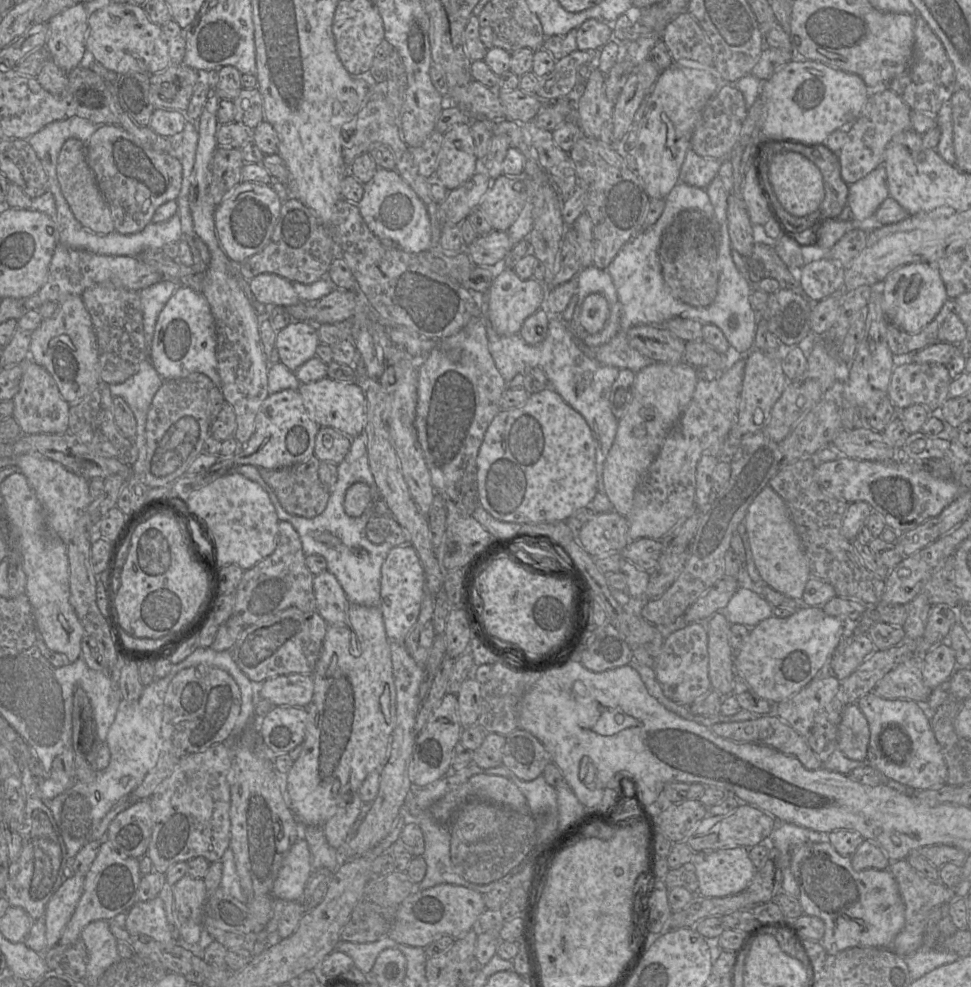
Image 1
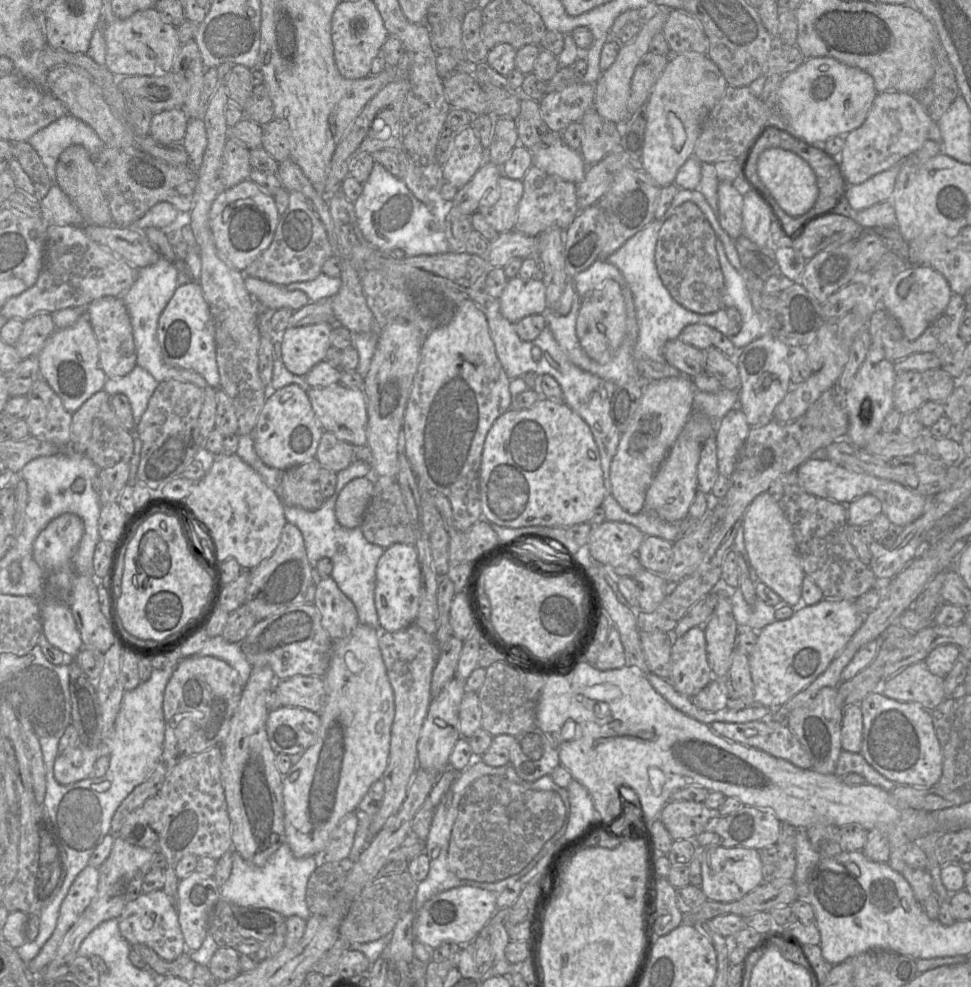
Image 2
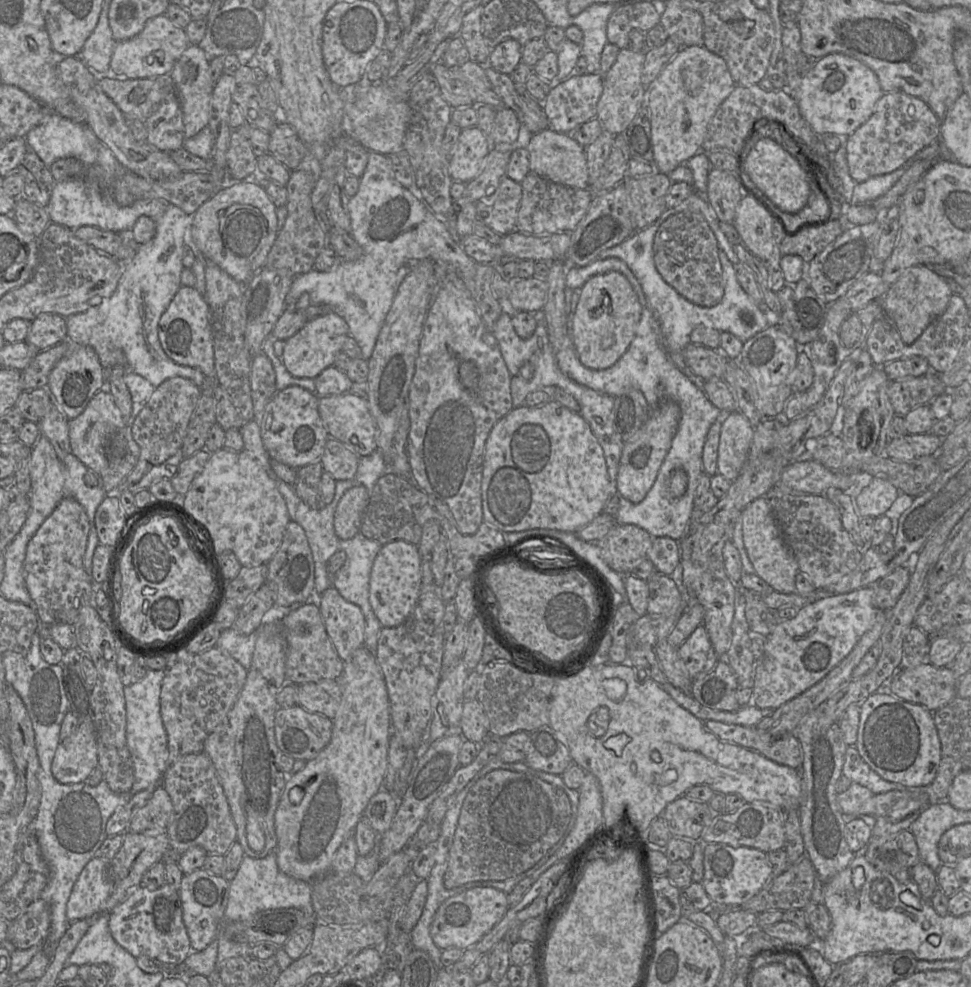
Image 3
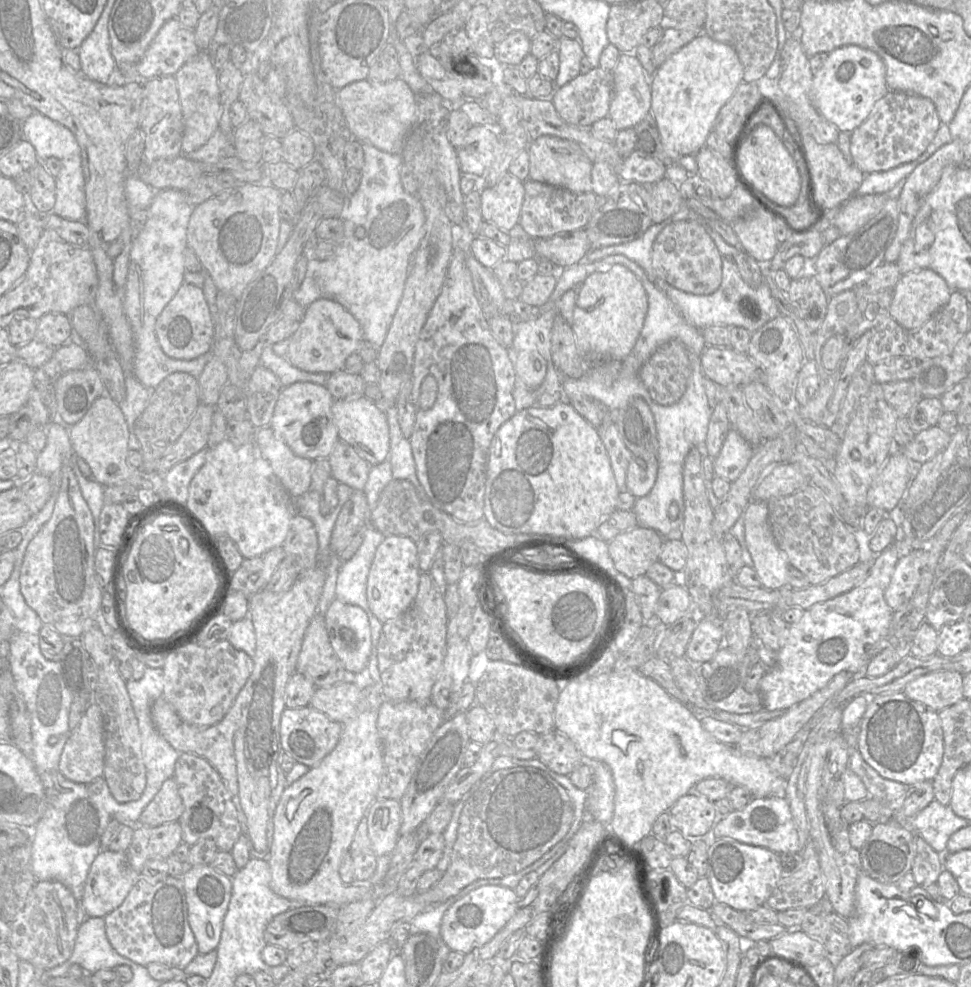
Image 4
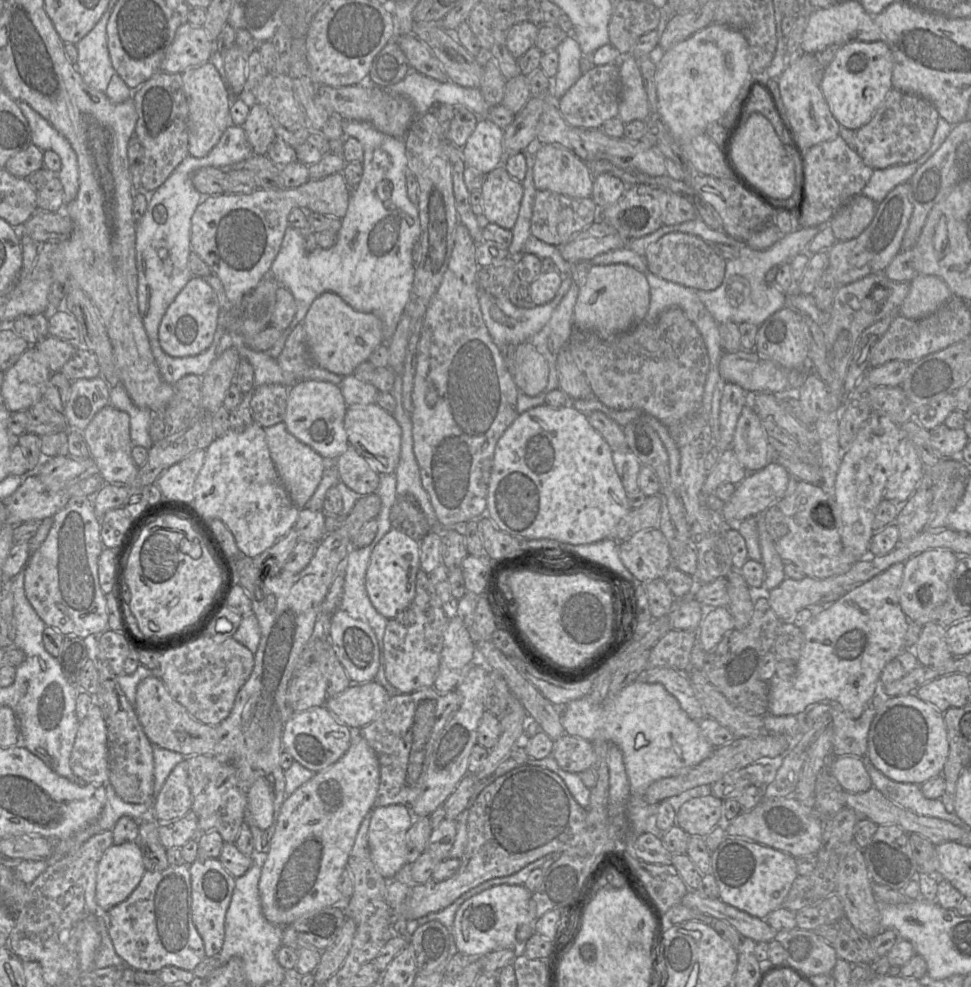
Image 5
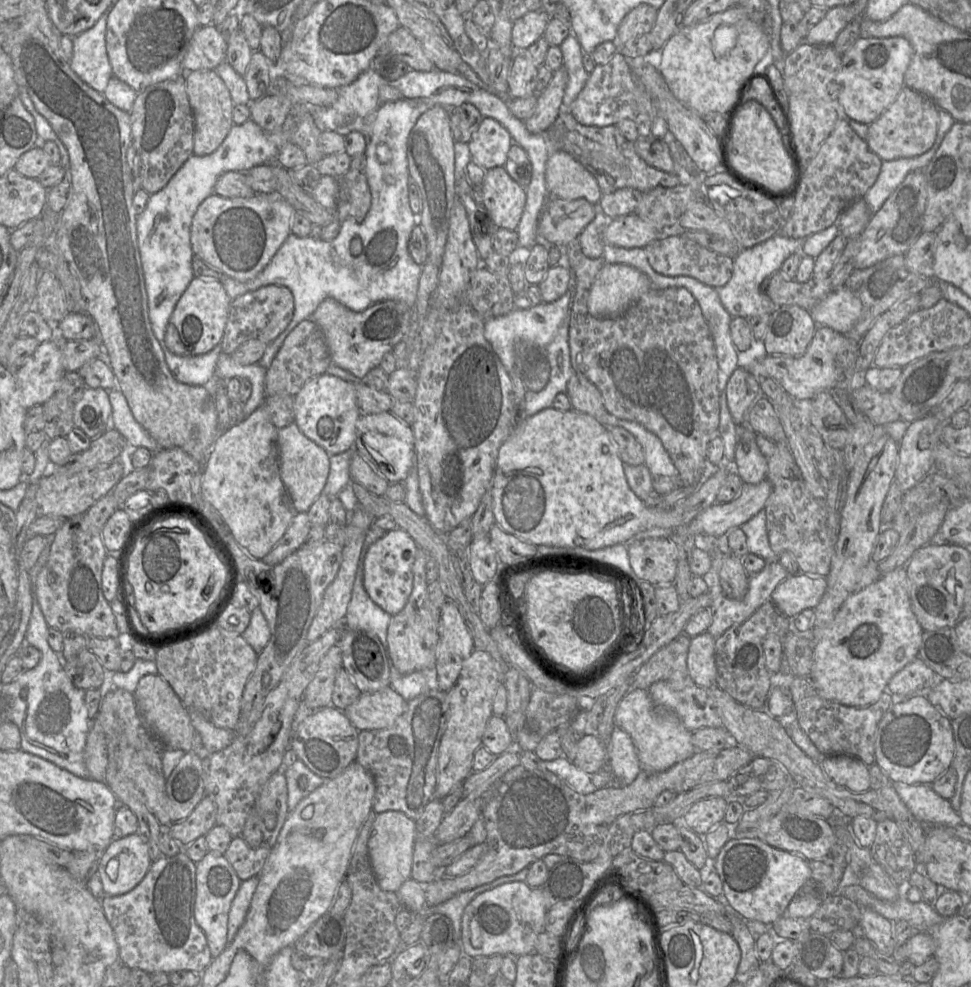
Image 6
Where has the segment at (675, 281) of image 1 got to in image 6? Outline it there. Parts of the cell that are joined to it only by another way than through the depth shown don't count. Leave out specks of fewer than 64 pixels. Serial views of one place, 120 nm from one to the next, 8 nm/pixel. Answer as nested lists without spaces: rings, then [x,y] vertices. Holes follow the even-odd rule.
[[[662,234],[645,247],[645,252],[650,266],[664,276],[689,276],[705,285],[720,288],[728,283],[733,274],[734,257],[718,254],[681,234]]]

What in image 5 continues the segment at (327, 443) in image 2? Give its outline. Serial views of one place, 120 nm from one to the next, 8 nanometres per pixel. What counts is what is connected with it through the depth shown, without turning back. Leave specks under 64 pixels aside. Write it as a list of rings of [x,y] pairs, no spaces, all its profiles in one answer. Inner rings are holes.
[[[348,446],[334,465],[338,471],[339,480],[360,496],[376,492],[379,486],[379,474],[358,451]]]

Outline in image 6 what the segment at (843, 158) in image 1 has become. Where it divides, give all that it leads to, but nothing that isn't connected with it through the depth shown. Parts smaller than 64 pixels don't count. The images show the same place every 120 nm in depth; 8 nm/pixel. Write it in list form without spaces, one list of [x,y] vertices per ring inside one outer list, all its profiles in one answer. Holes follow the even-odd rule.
[[[904,87],[895,101],[868,127],[865,141],[882,161],[912,158],[927,152],[934,144],[939,125],[939,108],[930,98]]]

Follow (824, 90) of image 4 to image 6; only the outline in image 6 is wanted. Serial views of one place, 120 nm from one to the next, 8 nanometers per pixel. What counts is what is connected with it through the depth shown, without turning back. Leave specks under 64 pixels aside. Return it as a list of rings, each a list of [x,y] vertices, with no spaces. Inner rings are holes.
[[[903,37],[859,38],[842,55],[842,68],[837,76],[841,86],[838,96],[840,111],[851,120],[870,125],[895,101],[904,86],[904,75],[913,55],[910,43]]]

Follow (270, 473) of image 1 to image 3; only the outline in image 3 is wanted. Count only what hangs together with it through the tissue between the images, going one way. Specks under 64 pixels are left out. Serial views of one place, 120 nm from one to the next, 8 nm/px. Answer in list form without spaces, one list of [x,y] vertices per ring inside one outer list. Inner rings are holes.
[[[320,461],[313,462],[297,469],[293,489],[297,496],[309,507],[320,510],[325,507],[322,501],[320,480],[324,470]]]

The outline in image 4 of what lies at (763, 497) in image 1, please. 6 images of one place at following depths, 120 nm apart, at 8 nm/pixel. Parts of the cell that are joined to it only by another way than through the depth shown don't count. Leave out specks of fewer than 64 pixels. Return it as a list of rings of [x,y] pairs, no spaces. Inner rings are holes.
[[[752,500],[744,510],[745,542],[762,588],[775,590],[788,585],[791,566],[777,546],[769,524],[767,502]]]

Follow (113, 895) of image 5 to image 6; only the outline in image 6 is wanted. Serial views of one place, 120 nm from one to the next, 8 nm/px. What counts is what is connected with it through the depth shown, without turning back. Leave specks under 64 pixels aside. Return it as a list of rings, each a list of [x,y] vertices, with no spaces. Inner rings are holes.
[[[139,833],[113,839],[97,861],[99,875],[106,896],[118,896],[131,891],[146,875],[151,866],[148,846]]]

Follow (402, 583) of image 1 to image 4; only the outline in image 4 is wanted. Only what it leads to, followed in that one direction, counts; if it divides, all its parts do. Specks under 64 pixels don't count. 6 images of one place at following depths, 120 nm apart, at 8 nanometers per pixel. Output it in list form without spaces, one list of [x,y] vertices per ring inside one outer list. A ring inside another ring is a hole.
[[[388,536],[377,547],[367,578],[367,601],[371,612],[384,624],[400,617],[414,602],[419,589],[417,542],[405,536]]]

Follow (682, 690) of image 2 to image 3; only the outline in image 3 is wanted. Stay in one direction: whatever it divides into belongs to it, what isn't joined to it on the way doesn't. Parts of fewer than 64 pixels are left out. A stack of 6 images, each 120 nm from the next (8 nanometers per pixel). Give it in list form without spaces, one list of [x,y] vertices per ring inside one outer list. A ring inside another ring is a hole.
[[[703,624],[677,648],[692,680],[713,670],[719,661]]]

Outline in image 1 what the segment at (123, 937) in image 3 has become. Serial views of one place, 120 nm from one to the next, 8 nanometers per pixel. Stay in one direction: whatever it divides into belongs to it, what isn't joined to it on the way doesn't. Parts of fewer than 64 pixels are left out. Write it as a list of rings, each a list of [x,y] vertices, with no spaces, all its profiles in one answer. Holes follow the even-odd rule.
[[[157,896],[148,901],[137,901],[129,910],[124,928],[134,934],[144,934],[164,945],[177,945],[171,933],[164,903]]]

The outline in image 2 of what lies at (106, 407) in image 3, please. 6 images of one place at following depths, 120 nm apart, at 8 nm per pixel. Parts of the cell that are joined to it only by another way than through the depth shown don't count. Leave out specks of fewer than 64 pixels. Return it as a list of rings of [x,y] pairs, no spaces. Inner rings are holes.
[[[103,389],[93,394],[72,414],[70,445],[78,453],[86,454],[91,437],[92,423],[104,403],[110,403],[111,396]]]

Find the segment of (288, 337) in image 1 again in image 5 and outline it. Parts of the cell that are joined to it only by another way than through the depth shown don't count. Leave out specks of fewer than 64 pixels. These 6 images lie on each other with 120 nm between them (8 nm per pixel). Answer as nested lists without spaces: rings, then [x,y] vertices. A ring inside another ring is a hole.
[[[325,292],[312,302],[302,323],[305,329],[307,350],[312,363],[342,377],[353,374],[355,368],[363,361],[368,361],[373,350],[383,343],[380,319],[372,313],[354,310],[340,296],[332,292]]]

